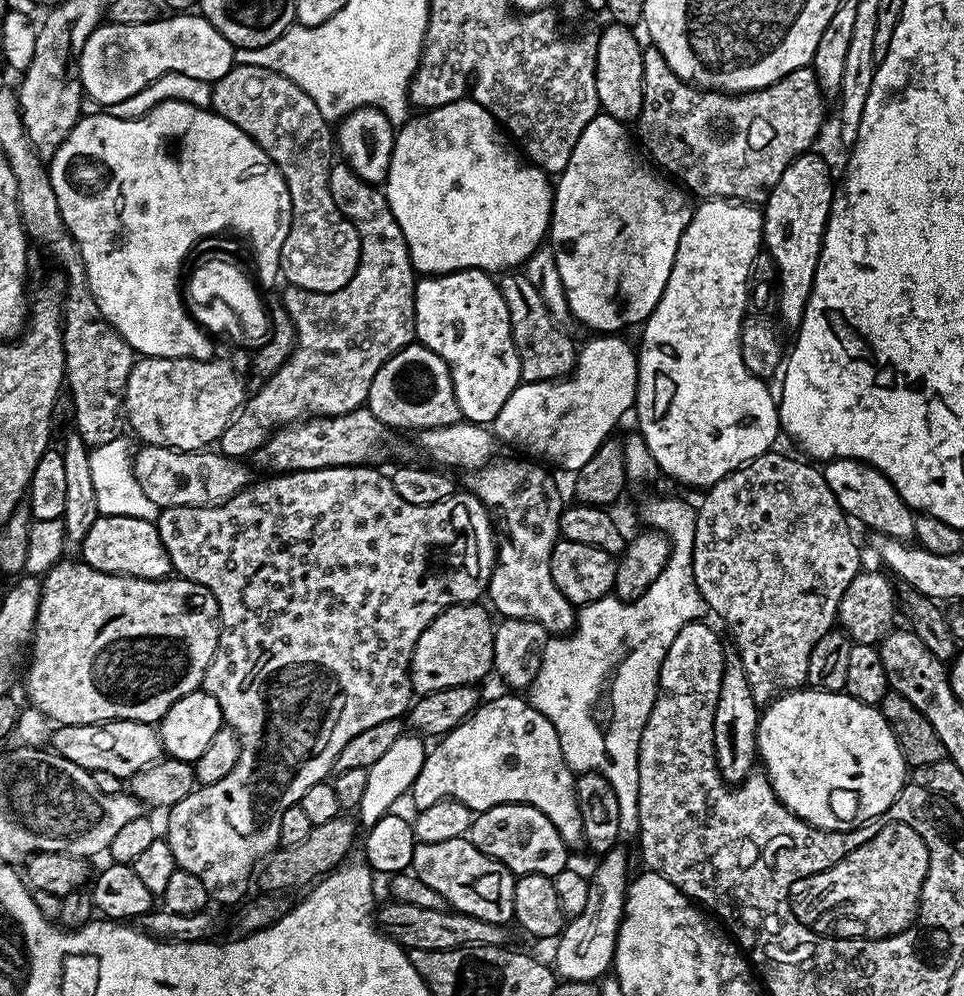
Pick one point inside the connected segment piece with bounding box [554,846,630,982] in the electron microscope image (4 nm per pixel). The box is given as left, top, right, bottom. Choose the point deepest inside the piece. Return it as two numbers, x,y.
586,949

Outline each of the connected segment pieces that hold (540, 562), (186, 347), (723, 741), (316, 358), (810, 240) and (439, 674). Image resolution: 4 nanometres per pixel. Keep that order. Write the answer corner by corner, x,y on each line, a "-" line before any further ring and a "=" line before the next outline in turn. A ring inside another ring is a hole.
501,458
493,459
491,464
484,464
478,469
475,469
471,473
472,485
470,485
470,491
473,496
479,498
488,509
488,515
495,528
496,538
496,565
492,568
490,574
490,582
488,583
488,590
486,593
486,600
493,609
497,608
501,613
501,617
509,620
533,620
541,624
544,629
550,634
567,634
572,631
576,626
576,617
578,615
577,609
568,601
562,594
562,590
558,590
558,586
554,586
554,578
550,574
550,558
552,557
552,547
556,544
556,541
561,539
560,534
560,513
562,511
562,503
560,504
560,488
556,485
556,480
547,472
547,467
541,466
539,463
533,462
528,458
520,458
524,460
500,460
=
167,100
151,108
145,116
139,116
133,120
118,118
108,110
96,111
100,112
94,113
93,116
88,116
88,114
81,115
73,129
70,130
69,136
58,146
57,152
54,153
50,163
47,165
48,177
54,190
54,198
58,198
58,210
62,214
62,222
66,222
66,226
72,235
72,240
82,254
82,262
86,266
86,278
88,279
90,290
94,294
94,302
98,306
98,310
106,318
106,322
110,322
113,330
132,347
133,352
141,357
157,356
158,358
211,360
214,356
212,340
208,337
211,335
192,319
185,301
182,299
180,263
187,258
188,251
203,236
216,236
219,232
237,232
240,236
248,236
249,242
252,243
252,256
256,259
257,274
268,284
274,283
275,280
279,281
281,279
280,259
282,258
282,246
290,234
290,226
292,225
290,190
286,186
278,166
274,166
274,162
266,154
266,150
262,150
262,146
258,146
258,142
254,142
254,138
250,138
250,134
246,134
241,128
234,126
234,122
222,118
218,113
207,108
190,106
190,102
-
168,140
177,140
180,143
180,149
177,150
176,156
171,156
164,149
168,144
-
82,154
101,156
102,159
108,160
108,164
112,164
112,184
108,184
108,188
104,188
104,192
100,192
100,196
80,196
80,192
72,192
72,188
68,188
68,176
66,175
68,160
72,160
72,156
80,156
=
725,655
718,706
714,706
714,754
720,776
729,786
739,786
753,775
752,763
755,765
758,760
756,731
760,725
761,711
761,705
754,698
754,690
750,690
750,682
739,655
=
347,162
333,163
330,170
330,194
334,198
334,202
338,206
338,210
347,220
350,220
360,235
360,265
354,274
354,278
350,278
350,282
346,282
346,286
342,286
342,290
334,290
333,292
315,292
314,290
302,290
301,288
285,287
284,292
284,309
283,315
290,318
290,322
296,331
296,347
292,349
292,353
288,356
287,362
274,375
267,377
263,381
264,384
256,393
249,395
245,399
244,405
240,407
240,411
233,416
231,422
226,426
226,430
222,430
218,441
218,451
221,456
229,458
248,458
251,457
257,449
268,441
274,432
279,428
285,428
288,424
295,424
301,420
309,419
314,416
344,416
348,412
352,412
355,408
365,407
368,395
370,394
370,382
374,382
374,374
378,374
378,370
382,370
382,366
390,357
398,350
402,350
406,345
413,343
416,335
416,281
418,273
412,267
412,259
408,253
406,246
406,238
402,238
402,230
398,226
398,222
394,218
394,214
388,205
388,197
375,183
368,183
363,180
355,170
=
809,150
792,160
790,166
782,170
782,178
778,178
778,182
772,187
762,205
764,213
762,244
778,266
780,275
778,319
788,330
799,329
806,314
832,205
834,191
832,172
828,169
827,162
814,153
815,151
=
480,602
452,604
422,630
408,667
408,681
417,697
454,686
479,685
480,679
493,671
494,620
488,617
487,611
489,609

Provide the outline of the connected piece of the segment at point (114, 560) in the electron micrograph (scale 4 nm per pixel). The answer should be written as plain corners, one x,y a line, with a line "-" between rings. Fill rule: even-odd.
97,515
94,526
86,530
86,538
79,544
78,552
83,563
106,574
147,580
163,580
173,575
170,554
166,554
166,546
162,546
155,523
142,518

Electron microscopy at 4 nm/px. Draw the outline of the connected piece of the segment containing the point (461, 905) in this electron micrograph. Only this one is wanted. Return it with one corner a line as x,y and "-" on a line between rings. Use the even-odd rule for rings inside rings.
465,837
450,838
446,842
417,843
410,868
414,875
426,882
426,886
430,886
430,890
438,890
438,894
444,896
445,905
449,909
495,924
507,925
513,919
516,876
502,862
482,854
482,850
475,848

